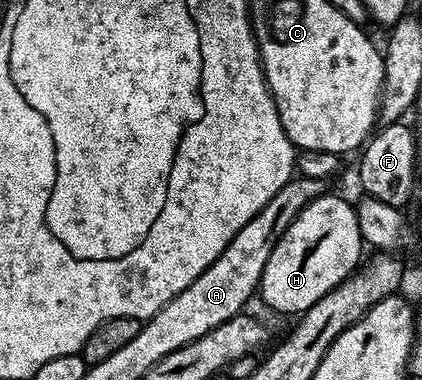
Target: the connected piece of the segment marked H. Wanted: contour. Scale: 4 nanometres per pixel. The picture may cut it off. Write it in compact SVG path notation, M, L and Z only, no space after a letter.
M333 192L322 194L303 208L272 248L262 274L260 297L282 314L301 315L354 273L363 257L362 250L357 209Z

